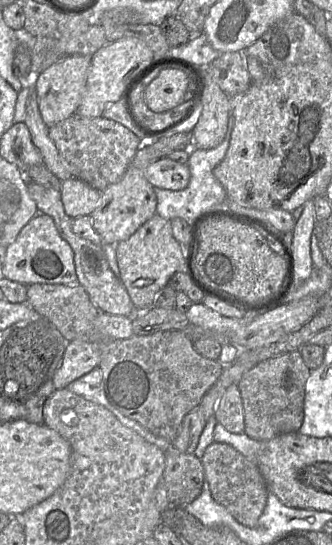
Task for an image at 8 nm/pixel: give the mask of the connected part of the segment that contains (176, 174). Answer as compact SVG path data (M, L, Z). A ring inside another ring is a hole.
M164 157L150 164L144 171L145 178L153 187L167 190L182 190L190 180L187 164Z

